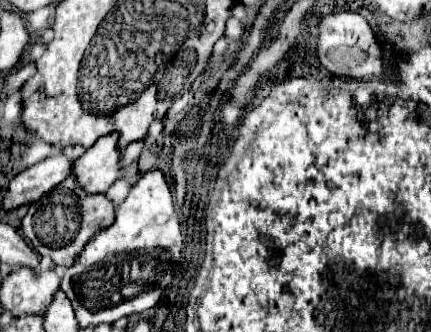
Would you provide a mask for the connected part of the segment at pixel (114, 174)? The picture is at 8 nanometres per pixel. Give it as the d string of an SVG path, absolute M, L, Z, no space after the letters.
M109 133L105 137L99 137L93 147L89 147L79 159L75 159L71 175L85 189L85 193L105 193L119 177L119 159L121 151L117 149L117 133Z

